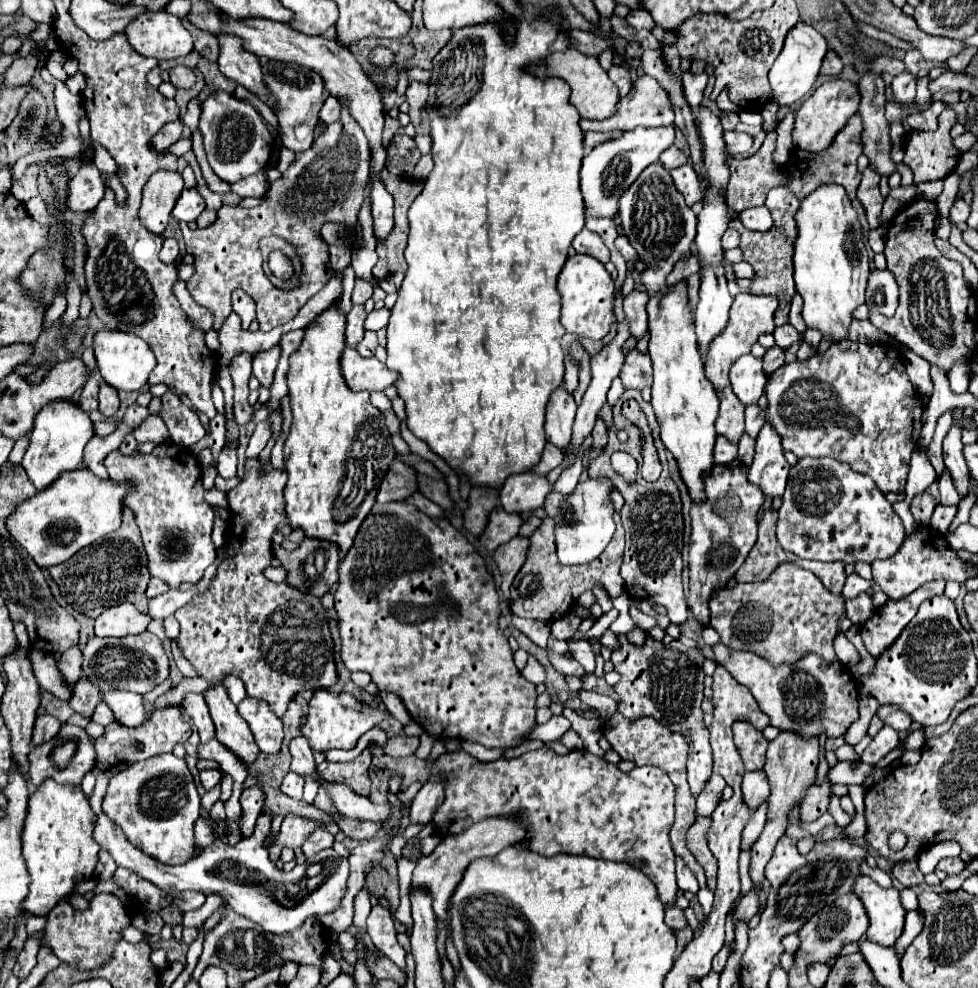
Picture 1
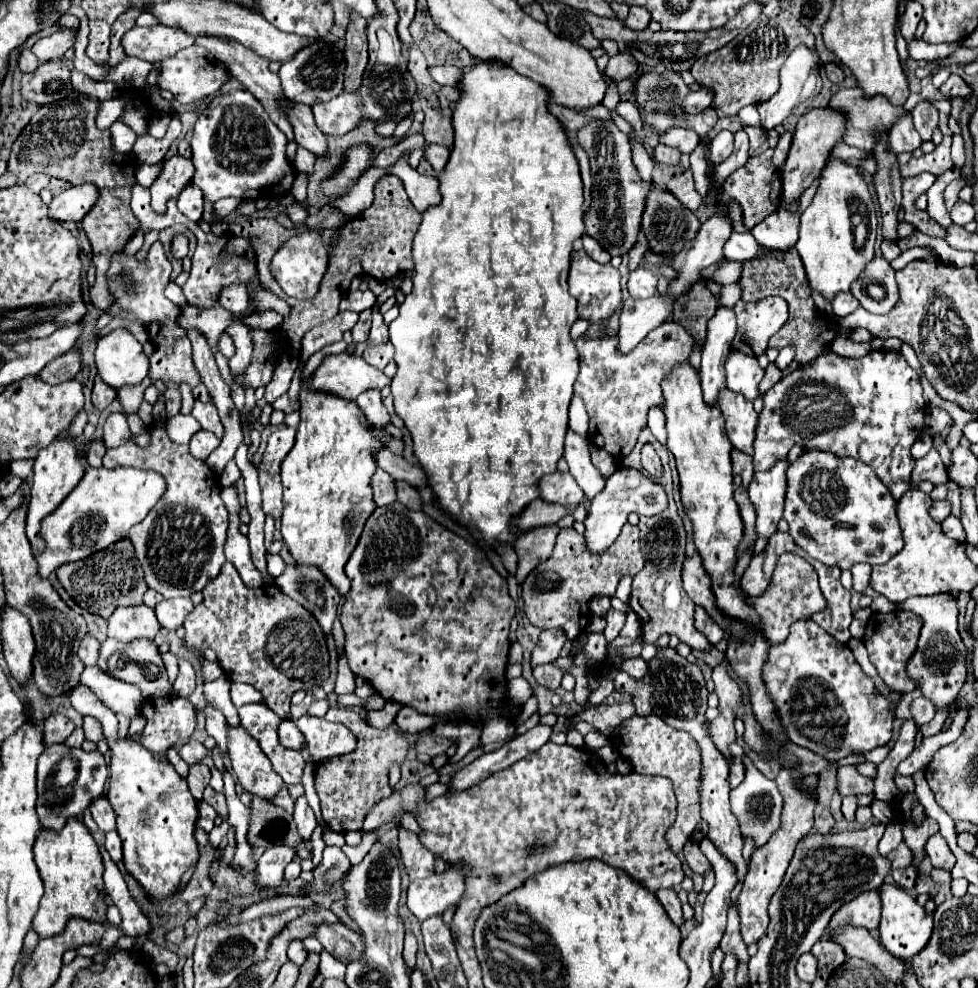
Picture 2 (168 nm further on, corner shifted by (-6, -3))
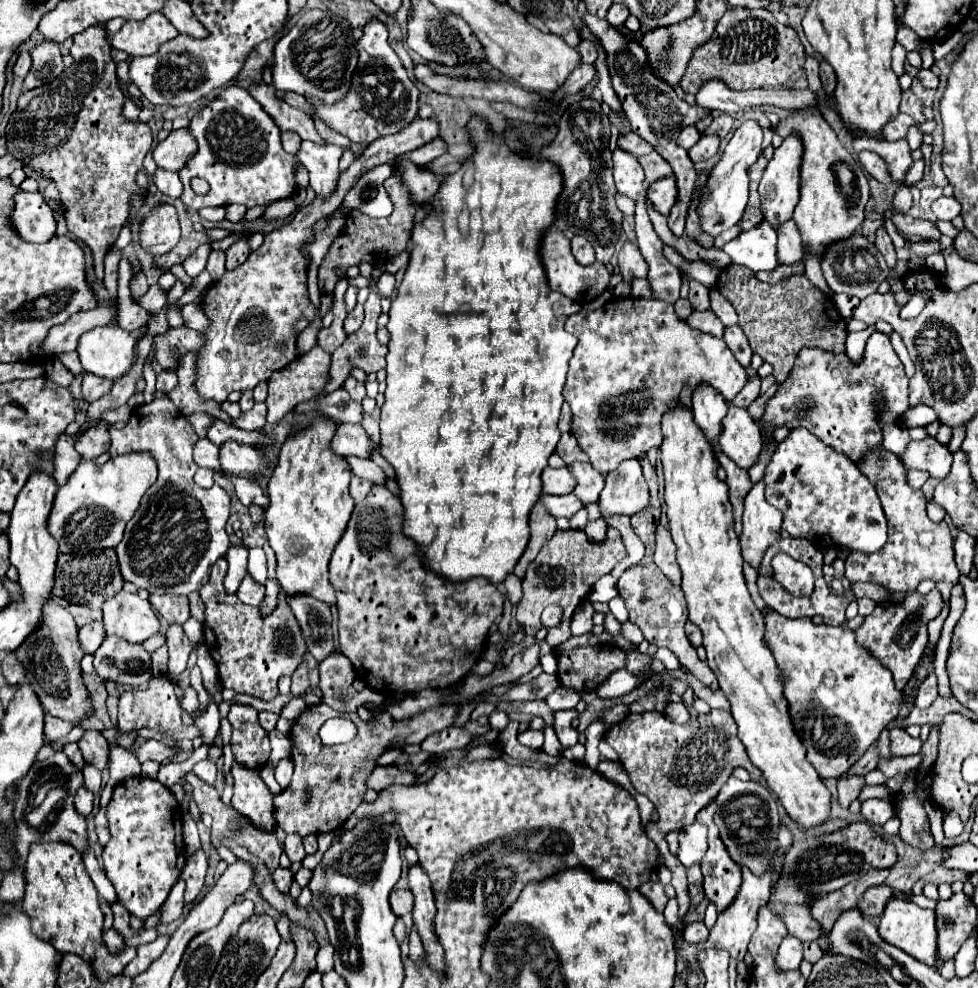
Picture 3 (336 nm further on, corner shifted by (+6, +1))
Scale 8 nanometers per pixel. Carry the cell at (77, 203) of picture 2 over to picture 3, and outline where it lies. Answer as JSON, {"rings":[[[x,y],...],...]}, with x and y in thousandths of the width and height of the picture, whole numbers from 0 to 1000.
{"rings":[[[19,191],[15,195],[9,226],[15,230],[15,236],[30,246],[44,246],[56,238],[52,236],[56,234],[54,214],[40,193],[30,195]]]}

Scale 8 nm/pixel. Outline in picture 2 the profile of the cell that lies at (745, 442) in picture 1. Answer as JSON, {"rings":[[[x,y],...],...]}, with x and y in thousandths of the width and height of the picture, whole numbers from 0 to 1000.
{"rings":[[[897,353],[878,363],[860,361],[848,355],[846,359],[837,359],[835,363],[803,380],[786,394],[786,398],[780,400],[780,406],[782,412],[776,418],[776,430],[770,448],[772,477],[790,473],[792,465],[803,465],[811,450],[819,450],[821,454],[844,454],[848,459],[852,456],[856,463],[872,463],[882,467],[907,491],[915,505],[921,505],[931,493],[931,477],[936,471],[931,452],[946,434],[946,408],[940,380],[927,369],[919,355]]]}

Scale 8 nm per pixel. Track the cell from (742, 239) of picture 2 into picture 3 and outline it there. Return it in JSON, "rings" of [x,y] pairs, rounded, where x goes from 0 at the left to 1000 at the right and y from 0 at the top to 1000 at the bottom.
{"rings":[[[784,224],[756,236],[752,242],[741,246],[739,254],[749,262],[749,266],[762,268],[768,274],[792,274],[797,270],[794,236]]]}

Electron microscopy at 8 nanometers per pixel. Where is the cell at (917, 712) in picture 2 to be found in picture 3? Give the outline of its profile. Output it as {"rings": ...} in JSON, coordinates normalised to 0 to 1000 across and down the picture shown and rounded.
{"rings":[[[952,681],[944,693],[940,695],[940,703],[938,703],[938,716],[950,716],[954,710],[958,707],[958,685],[956,681]]]}

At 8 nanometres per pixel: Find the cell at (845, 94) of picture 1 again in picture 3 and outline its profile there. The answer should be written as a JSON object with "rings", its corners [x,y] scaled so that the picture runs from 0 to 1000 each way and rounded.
{"rings":[[[813,137],[805,139],[801,143],[801,147],[797,151],[792,151],[790,161],[786,163],[780,181],[776,185],[776,197],[778,197],[778,216],[782,220],[782,224],[786,224],[786,228],[790,232],[794,232],[794,228],[807,224],[811,220],[811,212],[817,203],[817,167],[819,167],[819,157],[821,157],[821,147],[819,143],[815,143]]]}

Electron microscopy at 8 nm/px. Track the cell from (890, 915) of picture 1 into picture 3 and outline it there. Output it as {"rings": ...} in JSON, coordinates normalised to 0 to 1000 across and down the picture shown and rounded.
{"rings":[[[911,910],[901,926],[899,932],[899,944],[901,948],[923,961],[925,965],[934,967],[936,971],[944,973],[946,977],[958,979],[958,938],[956,938],[956,922],[942,920],[929,910]]]}

